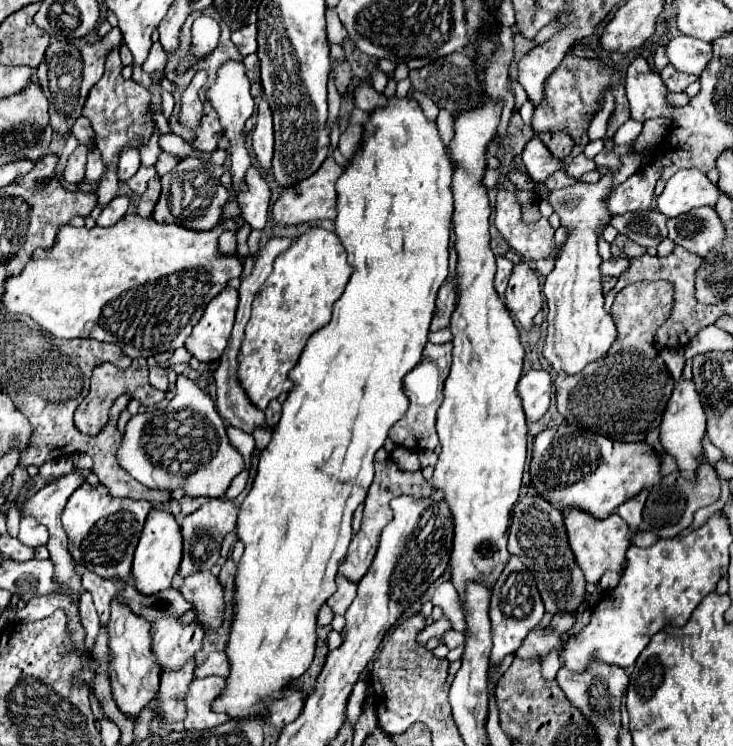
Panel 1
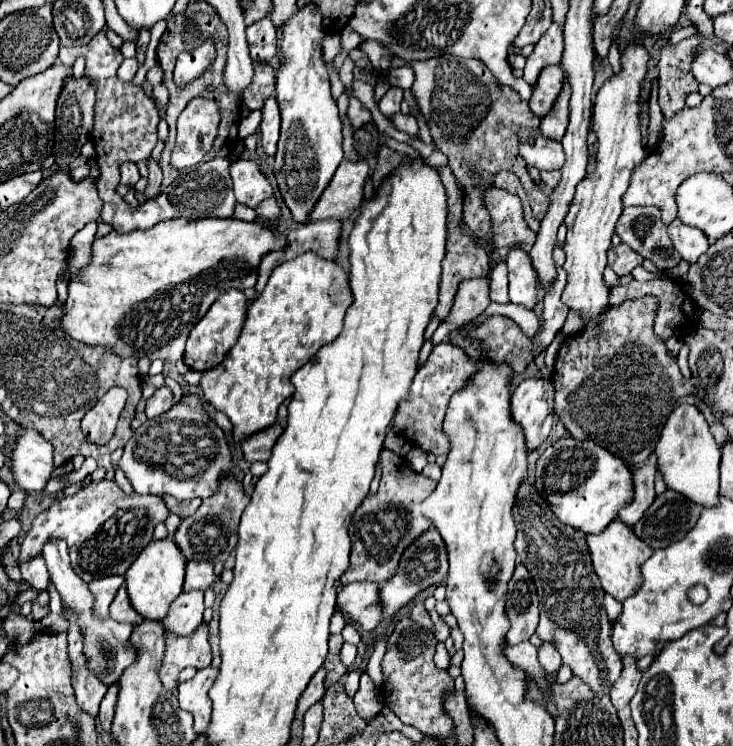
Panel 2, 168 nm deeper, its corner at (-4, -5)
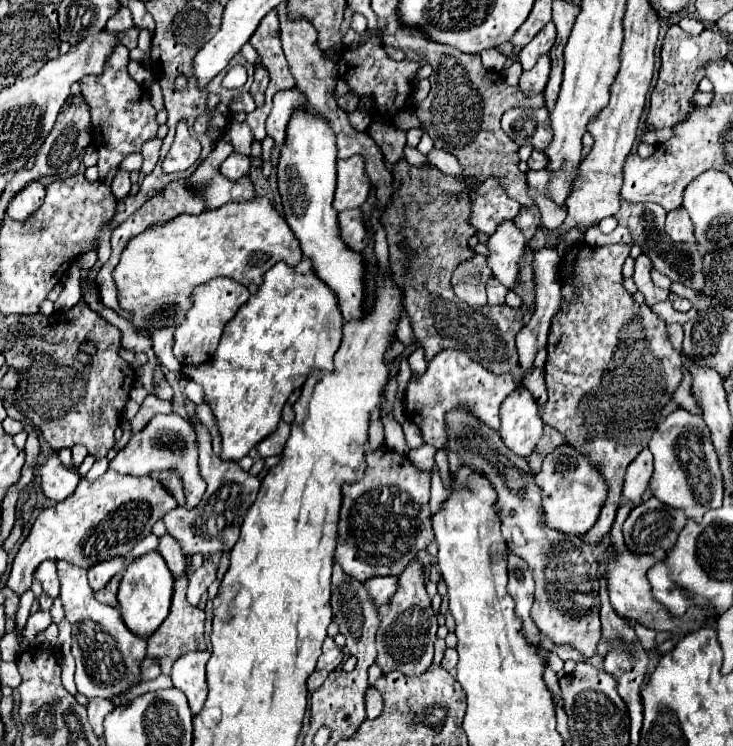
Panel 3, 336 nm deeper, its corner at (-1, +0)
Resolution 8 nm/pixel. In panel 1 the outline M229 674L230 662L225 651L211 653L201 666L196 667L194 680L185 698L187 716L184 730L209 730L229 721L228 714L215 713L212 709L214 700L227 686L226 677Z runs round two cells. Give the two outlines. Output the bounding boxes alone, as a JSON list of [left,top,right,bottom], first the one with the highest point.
[[194,651,230,678],[184,676,229,730]]

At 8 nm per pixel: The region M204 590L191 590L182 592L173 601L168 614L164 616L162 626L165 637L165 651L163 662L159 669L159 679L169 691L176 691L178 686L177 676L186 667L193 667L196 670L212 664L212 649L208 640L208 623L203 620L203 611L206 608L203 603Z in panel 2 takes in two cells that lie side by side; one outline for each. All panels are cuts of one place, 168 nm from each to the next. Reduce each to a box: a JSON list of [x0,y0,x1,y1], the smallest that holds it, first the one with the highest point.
[[162,590,206,636],[159,621,212,691]]

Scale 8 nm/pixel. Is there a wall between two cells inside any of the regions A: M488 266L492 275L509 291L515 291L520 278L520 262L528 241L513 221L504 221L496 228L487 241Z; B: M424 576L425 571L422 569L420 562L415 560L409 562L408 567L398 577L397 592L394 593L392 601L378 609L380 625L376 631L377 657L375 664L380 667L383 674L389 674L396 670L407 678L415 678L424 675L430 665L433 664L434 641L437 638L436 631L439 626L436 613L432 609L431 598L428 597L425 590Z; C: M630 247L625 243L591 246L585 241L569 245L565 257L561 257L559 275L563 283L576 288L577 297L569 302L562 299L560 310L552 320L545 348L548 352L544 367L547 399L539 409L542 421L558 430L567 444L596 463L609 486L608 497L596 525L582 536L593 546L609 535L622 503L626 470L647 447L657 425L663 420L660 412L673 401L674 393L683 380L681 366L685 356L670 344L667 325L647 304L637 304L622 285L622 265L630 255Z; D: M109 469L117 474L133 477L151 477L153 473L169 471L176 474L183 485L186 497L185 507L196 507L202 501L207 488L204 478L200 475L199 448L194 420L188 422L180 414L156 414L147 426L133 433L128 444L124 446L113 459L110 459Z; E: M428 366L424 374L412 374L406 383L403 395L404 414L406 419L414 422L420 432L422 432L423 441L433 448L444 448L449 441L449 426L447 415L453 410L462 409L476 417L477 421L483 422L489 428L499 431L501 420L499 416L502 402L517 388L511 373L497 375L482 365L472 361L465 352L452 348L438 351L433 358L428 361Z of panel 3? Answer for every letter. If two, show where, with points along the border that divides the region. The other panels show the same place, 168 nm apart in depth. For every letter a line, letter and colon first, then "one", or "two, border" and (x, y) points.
A: one
B: one
C: one
D: one
E: one

